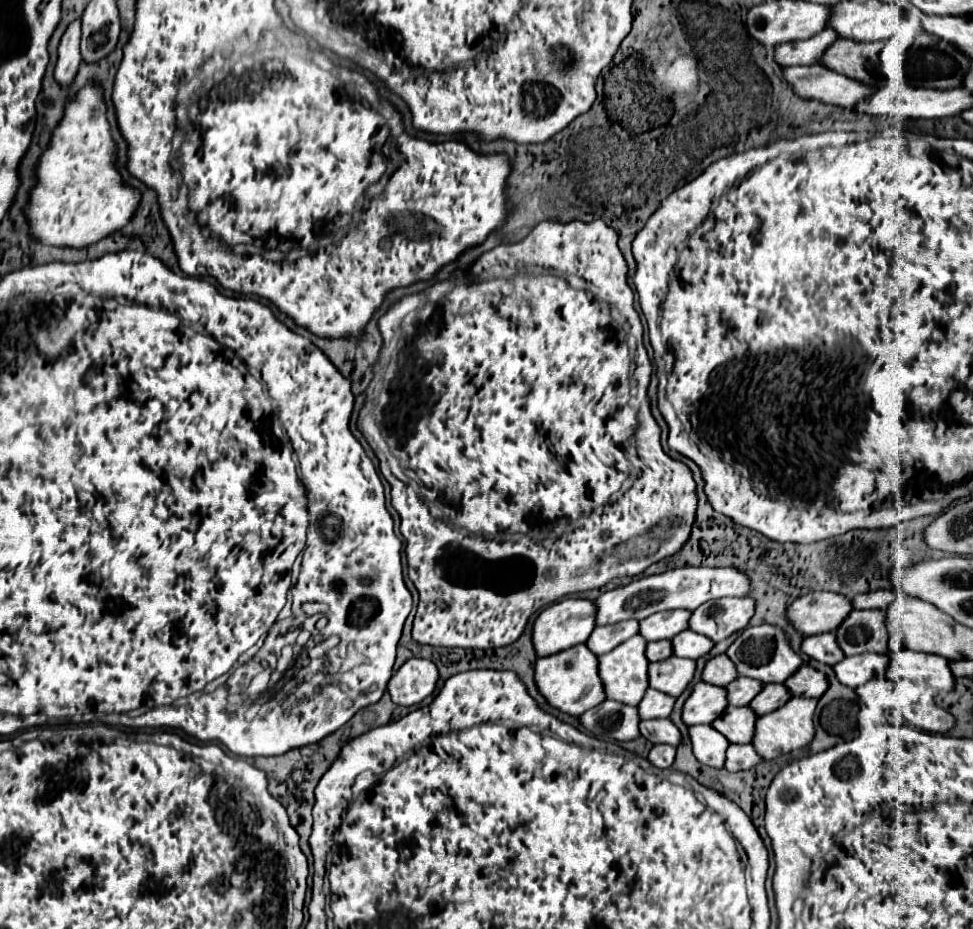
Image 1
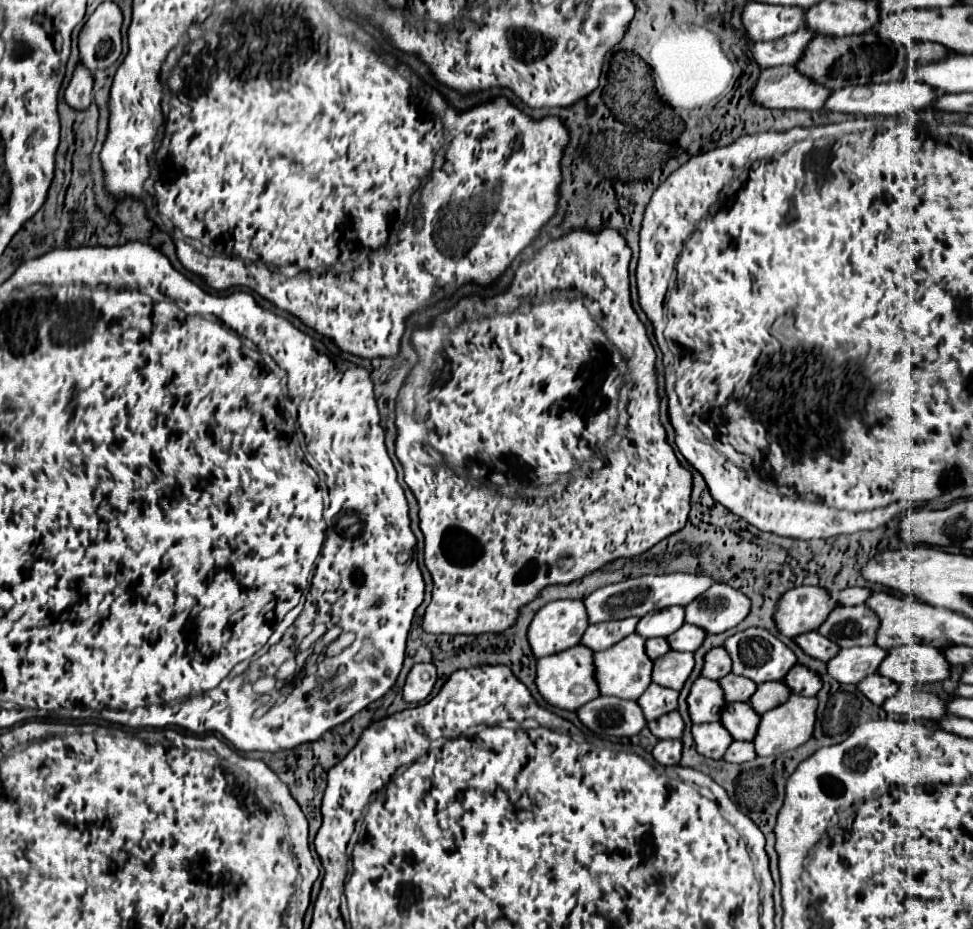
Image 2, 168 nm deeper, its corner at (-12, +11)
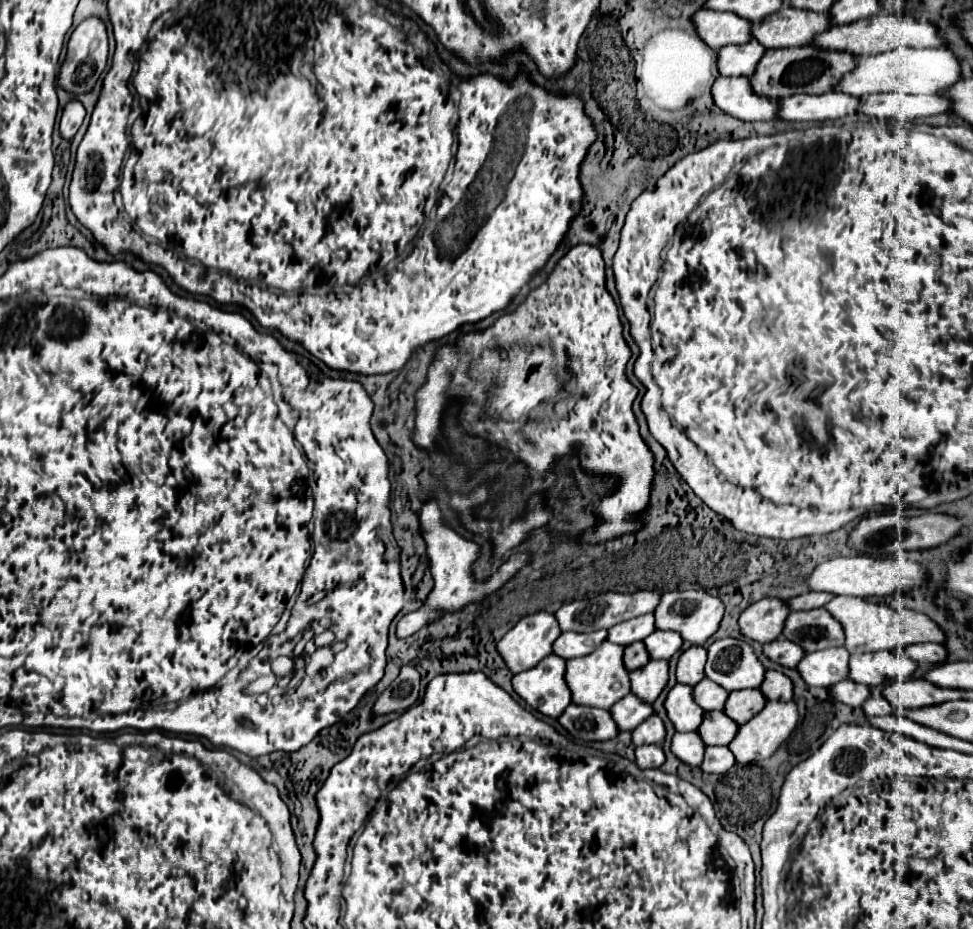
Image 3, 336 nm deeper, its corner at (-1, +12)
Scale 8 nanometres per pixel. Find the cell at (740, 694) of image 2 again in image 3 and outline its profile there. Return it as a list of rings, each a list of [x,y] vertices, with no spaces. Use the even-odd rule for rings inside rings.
[[[702,679],[698,685],[694,685],[694,699],[698,701],[698,705],[702,705],[704,711],[716,711],[716,709],[724,709],[728,691],[722,689],[720,685],[714,685],[712,681]]]

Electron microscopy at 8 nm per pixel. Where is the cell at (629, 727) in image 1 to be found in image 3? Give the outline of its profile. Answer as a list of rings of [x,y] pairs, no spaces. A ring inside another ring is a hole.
[[[572,703],[558,717],[558,721],[568,729],[572,737],[582,741],[608,741],[620,733],[608,709],[590,709],[586,705]]]

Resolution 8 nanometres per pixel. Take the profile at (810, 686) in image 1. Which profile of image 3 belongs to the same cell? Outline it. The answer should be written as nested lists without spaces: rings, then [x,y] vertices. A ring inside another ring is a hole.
[[[768,671],[760,685],[760,691],[768,701],[792,701],[794,685],[782,671]]]

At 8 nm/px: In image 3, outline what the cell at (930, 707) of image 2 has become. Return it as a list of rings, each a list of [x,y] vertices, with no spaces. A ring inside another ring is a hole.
[[[876,691],[872,697],[868,697],[868,699],[864,701],[862,709],[864,709],[864,713],[866,713],[868,717],[872,717],[872,715],[890,715],[890,713],[894,713],[894,707],[890,705],[890,701],[886,701],[886,699],[882,697],[882,693],[878,693],[878,691]]]

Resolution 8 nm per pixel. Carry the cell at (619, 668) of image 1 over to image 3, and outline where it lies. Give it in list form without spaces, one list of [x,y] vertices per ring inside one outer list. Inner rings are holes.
[[[604,641],[594,653],[566,661],[566,683],[572,691],[572,703],[610,709],[616,701],[626,697],[630,693],[630,671],[622,665],[622,653],[622,645]]]

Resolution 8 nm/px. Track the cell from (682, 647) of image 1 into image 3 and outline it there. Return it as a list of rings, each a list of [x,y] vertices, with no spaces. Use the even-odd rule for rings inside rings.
[[[658,629],[650,637],[646,637],[644,643],[650,651],[650,659],[670,659],[682,647],[682,637],[674,631]]]

